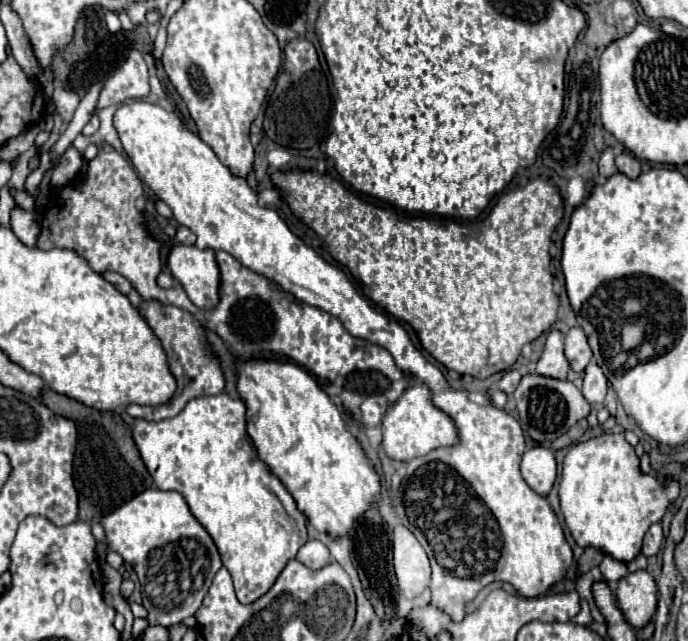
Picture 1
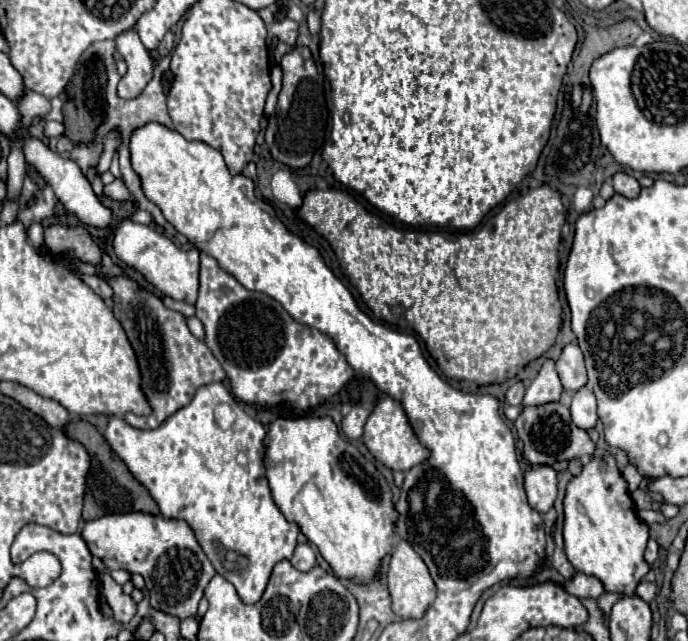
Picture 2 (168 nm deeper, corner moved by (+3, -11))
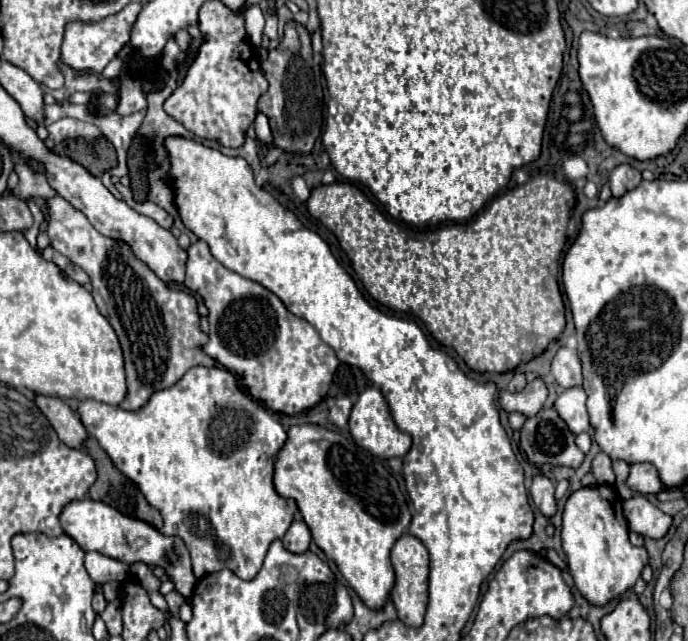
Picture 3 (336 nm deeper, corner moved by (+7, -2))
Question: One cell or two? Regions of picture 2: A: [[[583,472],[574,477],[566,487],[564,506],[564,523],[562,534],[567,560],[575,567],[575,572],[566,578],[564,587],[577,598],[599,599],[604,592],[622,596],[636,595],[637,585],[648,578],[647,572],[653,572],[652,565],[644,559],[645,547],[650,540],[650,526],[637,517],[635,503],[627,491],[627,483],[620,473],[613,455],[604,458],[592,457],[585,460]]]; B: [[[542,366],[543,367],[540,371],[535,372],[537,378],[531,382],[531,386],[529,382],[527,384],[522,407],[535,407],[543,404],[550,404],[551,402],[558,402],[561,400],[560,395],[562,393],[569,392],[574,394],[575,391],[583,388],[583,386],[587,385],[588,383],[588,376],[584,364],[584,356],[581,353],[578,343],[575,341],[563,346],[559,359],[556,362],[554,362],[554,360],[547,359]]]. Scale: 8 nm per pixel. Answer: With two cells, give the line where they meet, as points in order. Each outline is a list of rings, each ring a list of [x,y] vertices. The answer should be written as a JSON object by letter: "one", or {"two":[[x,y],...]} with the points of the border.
{"A":{"two":[[575,571],[581,571],[596,577],[605,591]]},"B":{"two":[[556,362],[554,364],[556,374],[565,391]]}}

